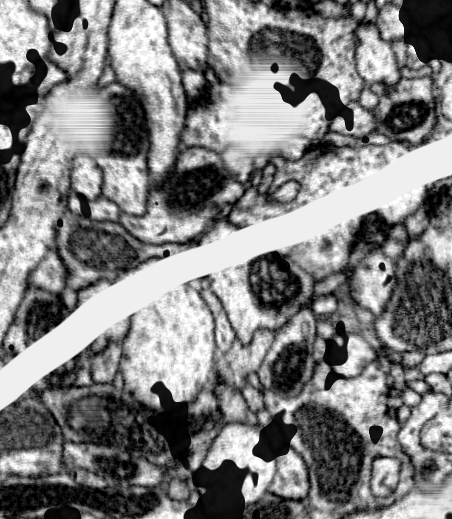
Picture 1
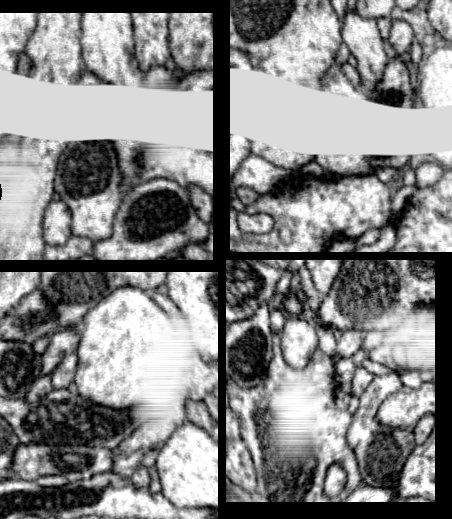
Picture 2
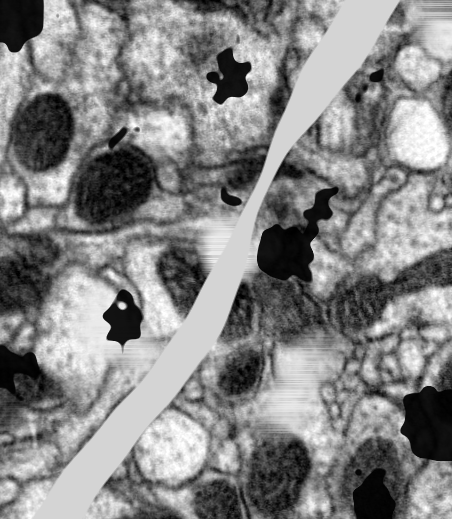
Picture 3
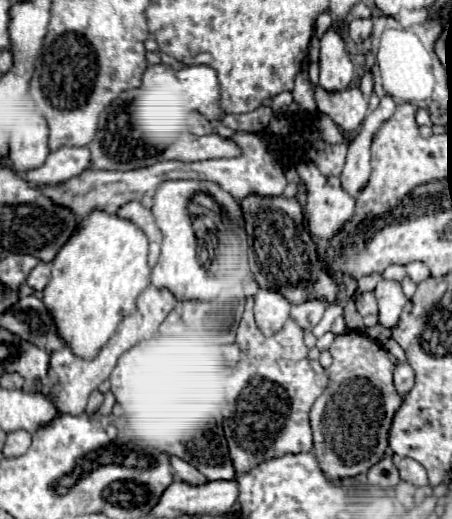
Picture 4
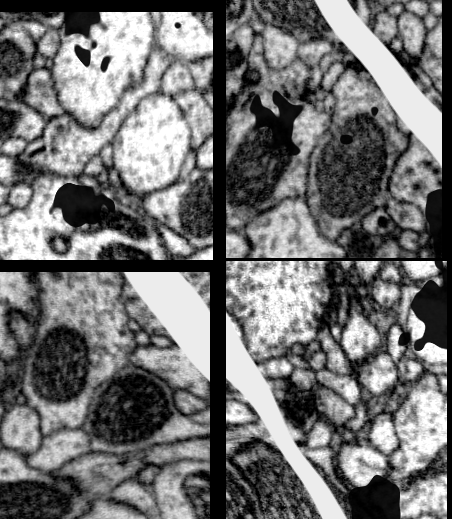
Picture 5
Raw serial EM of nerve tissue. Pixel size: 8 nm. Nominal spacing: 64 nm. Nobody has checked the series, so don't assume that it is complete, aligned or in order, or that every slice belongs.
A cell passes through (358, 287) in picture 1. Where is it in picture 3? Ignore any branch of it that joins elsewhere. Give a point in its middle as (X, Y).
(324, 269)

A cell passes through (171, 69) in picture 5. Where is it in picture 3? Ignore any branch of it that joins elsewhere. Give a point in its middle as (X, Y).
(194, 390)

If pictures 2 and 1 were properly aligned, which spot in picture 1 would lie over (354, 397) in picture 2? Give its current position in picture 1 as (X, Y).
(408, 411)

